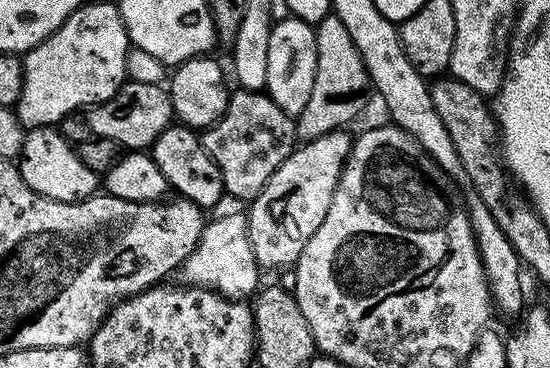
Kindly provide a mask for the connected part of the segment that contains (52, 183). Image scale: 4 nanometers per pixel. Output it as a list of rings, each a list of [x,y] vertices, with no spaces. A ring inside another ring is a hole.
[[[47,126],[25,131],[21,153],[16,160],[23,181],[27,181],[27,185],[35,193],[55,201],[73,203],[90,199],[99,191],[98,172],[87,169],[87,165],[79,161],[74,144],[69,144],[57,130],[56,126]]]

